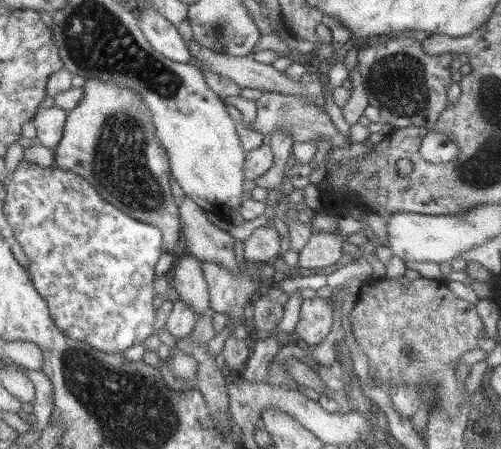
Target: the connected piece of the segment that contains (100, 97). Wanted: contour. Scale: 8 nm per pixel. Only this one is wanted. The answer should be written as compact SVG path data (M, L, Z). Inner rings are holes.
M91 78L86 79L80 88L83 91L83 96L71 110L66 111L61 137L55 149L52 149L52 167L69 170L82 177L91 184L91 187L95 187L95 191L102 199L107 200L107 203L113 205L118 211L140 223L155 227L161 235L161 248L160 255L153 267L154 276L162 276L168 280L169 272L176 262L173 252L175 243L179 239L180 222L177 205L174 203L175 199L171 195L168 182L167 154L155 138L149 110L137 92L133 92L127 86L117 86L115 82Z

